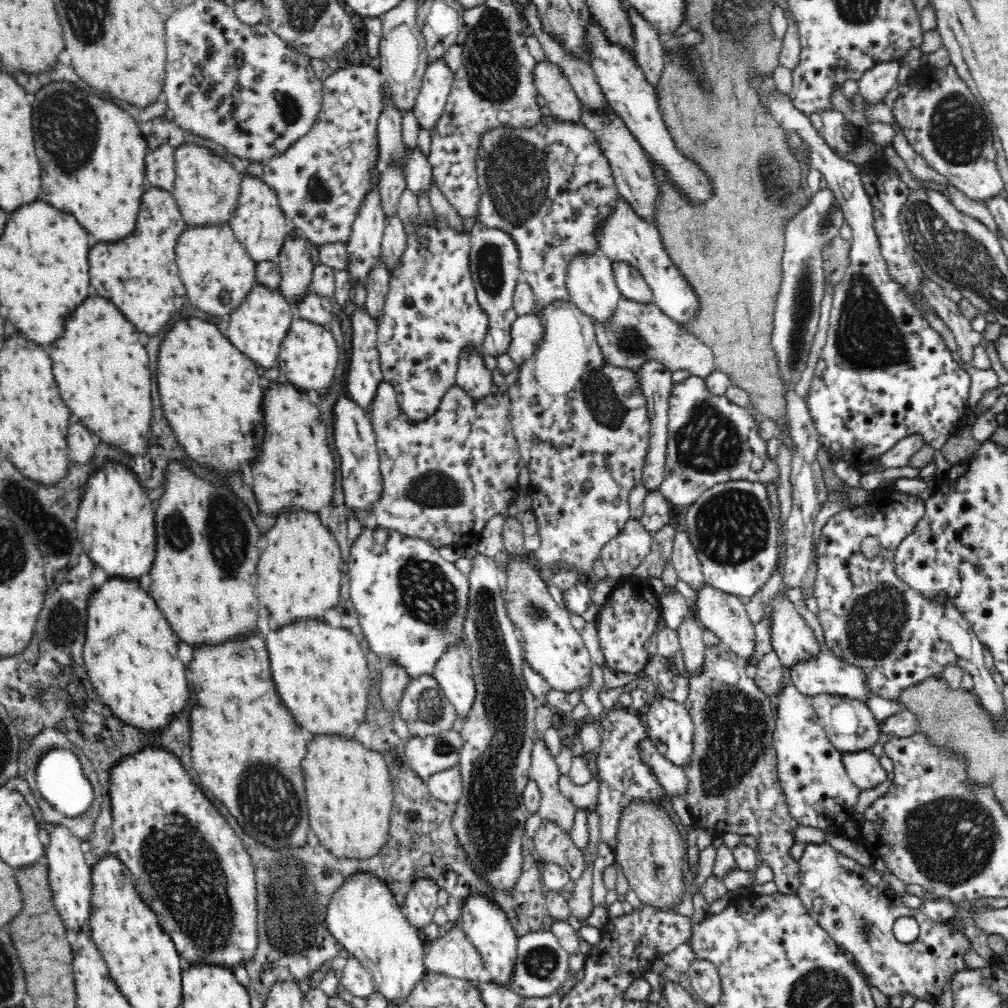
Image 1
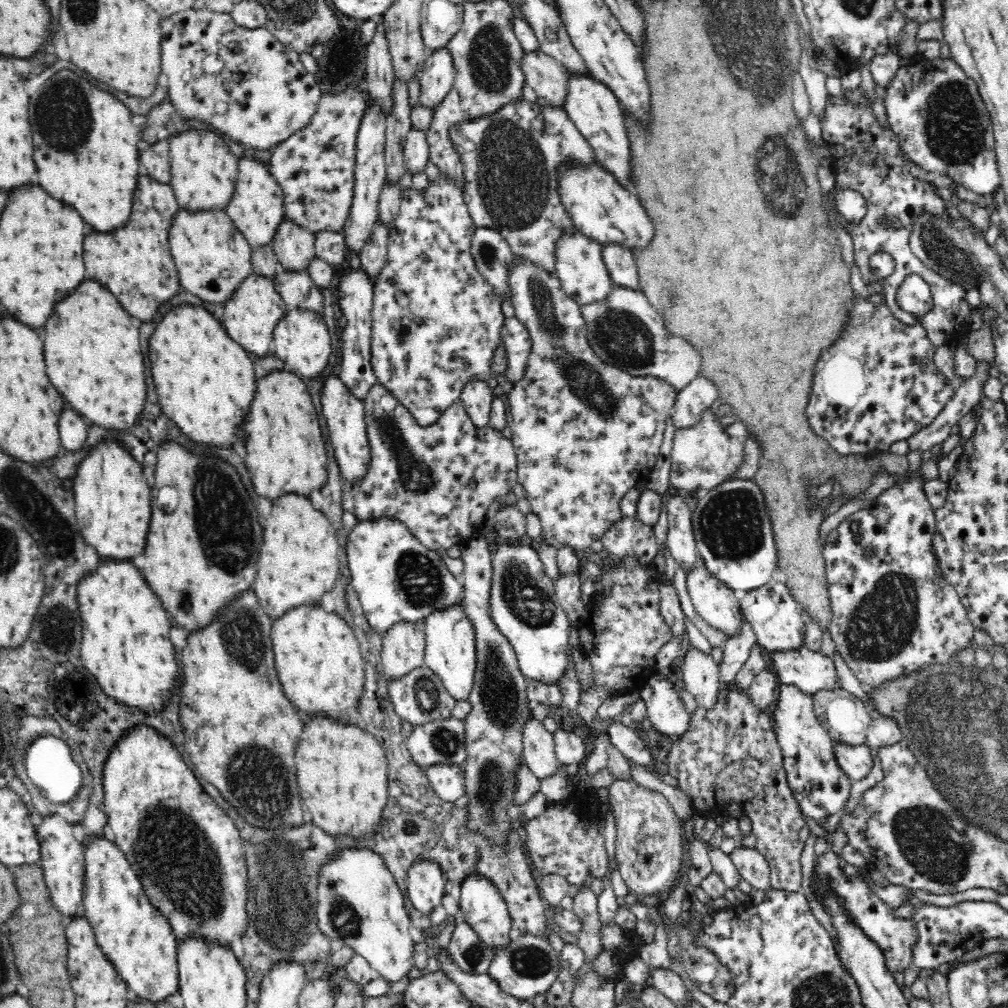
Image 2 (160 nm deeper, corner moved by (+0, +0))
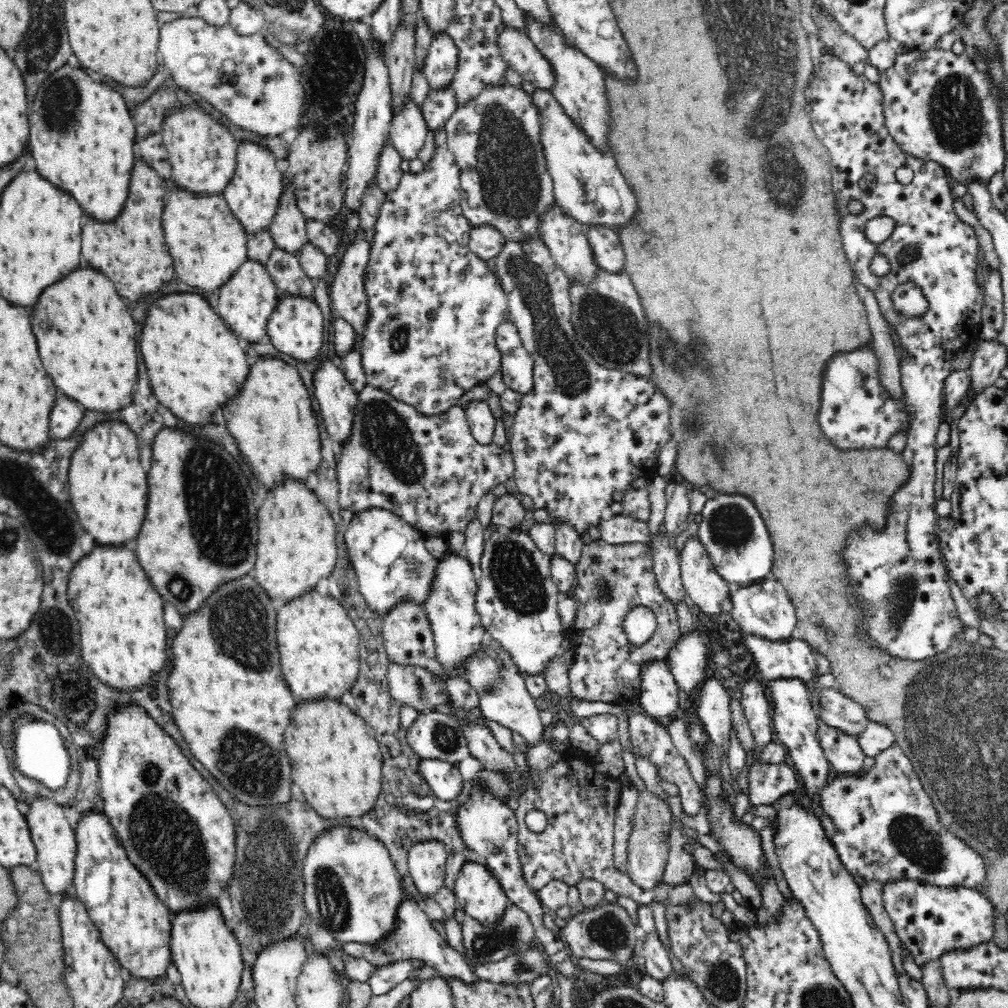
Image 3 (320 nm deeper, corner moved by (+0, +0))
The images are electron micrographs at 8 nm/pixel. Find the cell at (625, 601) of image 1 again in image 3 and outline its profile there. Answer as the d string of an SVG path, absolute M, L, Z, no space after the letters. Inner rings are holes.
M601 539L592 541L583 546L582 557L575 570L577 584L570 594L577 604L575 619L569 629L575 663L569 673L571 696L587 707L594 706L597 702L623 705L626 701L636 700L641 691L645 667L667 658L670 648L678 643L681 636L676 607L666 601L653 574L653 550L643 543L610 545ZM638 606L650 609L656 617L656 628L652 636L641 645L632 643L623 627L626 615Z

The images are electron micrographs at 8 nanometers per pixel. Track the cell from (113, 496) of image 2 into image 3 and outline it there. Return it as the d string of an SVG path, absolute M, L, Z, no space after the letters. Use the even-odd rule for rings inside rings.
M112 420L96 426L92 432L88 430L78 452L74 452L69 470L72 504L80 524L94 536L96 544L126 546L137 540L148 504L148 478L140 466L136 436L124 423Z

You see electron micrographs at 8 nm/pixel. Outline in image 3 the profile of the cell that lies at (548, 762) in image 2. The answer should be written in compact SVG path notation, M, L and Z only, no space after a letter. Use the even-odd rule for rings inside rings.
M486 651L469 660L469 667L464 679L476 690L479 696L479 710L486 718L510 728L524 738L528 747L538 746L547 740L548 733L540 720L540 709L534 703L534 697L524 685L524 678L512 669L501 666Z

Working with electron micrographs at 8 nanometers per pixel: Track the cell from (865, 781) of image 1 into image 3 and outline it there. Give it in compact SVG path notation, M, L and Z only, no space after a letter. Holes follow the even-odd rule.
M819 721L818 741L834 770L846 775L863 773L866 753L862 750L857 737L848 736L836 728Z

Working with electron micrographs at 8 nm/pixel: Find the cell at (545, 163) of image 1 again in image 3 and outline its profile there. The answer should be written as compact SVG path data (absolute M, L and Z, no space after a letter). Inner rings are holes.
M487 87L478 98L457 108L444 126L447 149L459 166L461 209L478 226L497 228L510 243L528 243L540 238L542 216L556 205L554 184L542 146L542 122L538 105L520 87Z

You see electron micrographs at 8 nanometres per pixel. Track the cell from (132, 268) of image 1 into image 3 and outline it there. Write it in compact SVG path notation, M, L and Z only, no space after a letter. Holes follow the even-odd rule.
M138 162L132 172L130 196L122 216L110 224L88 220L82 234L82 268L94 268L106 274L118 294L128 302L138 302L177 279L172 255L164 250L165 234L160 224L166 202L170 197L169 181L157 175L145 162Z

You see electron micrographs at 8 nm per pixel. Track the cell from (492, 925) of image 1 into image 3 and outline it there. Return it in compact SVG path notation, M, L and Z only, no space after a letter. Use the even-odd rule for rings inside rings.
M482 863L464 864L455 880L453 891L464 914L484 926L500 922L509 906L509 898L500 882Z

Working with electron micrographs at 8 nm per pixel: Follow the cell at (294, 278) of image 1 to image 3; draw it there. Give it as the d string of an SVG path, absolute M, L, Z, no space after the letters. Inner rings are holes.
M286 187L277 215L268 230L275 242L275 248L297 256L300 248L310 243L306 224L307 218L297 209L294 197L291 196L291 188Z

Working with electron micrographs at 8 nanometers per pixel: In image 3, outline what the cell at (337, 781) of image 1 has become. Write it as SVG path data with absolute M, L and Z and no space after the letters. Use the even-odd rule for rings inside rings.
M316 700L298 708L294 724L286 728L286 750L292 764L292 778L302 788L312 811L324 820L366 817L380 798L383 782L383 758L373 729L363 718L352 714L336 700Z

